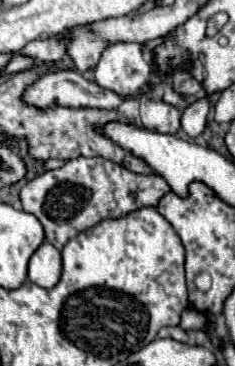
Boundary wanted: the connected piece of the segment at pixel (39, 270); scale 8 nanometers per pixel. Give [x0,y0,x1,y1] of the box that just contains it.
[29,243,61,287]

